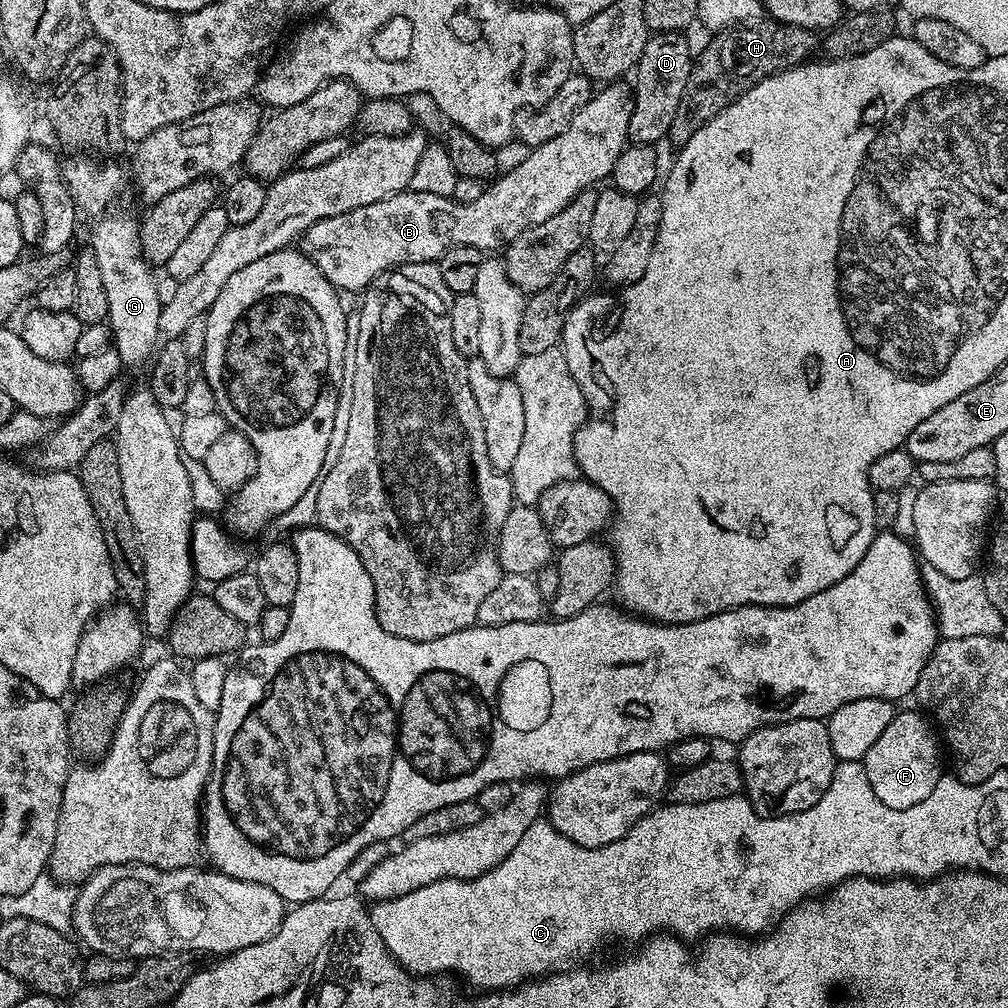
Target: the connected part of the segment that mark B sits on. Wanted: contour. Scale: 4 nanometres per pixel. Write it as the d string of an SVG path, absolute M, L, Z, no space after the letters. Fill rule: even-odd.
M604 86L597 91L574 114L574 122L558 138L550 138L550 142L542 142L540 148L531 149L525 160L520 160L508 173L497 175L482 195L474 198L474 202L458 202L451 196L438 194L422 194L405 190L395 192L393 196L382 198L378 202L370 202L370 206L358 206L346 214L334 214L330 218L322 218L314 222L304 231L298 240L299 251L310 258L322 270L330 283L341 293L363 293L364 289L377 280L384 272L401 266L417 264L431 265L439 261L454 246L474 246L481 250L508 247L518 234L546 222L546 218L554 218L558 210L570 206L570 202L578 194L589 191L599 180L607 181L614 170L614 162L618 162L618 154L626 147L630 114L632 113L632 96L620 86Z

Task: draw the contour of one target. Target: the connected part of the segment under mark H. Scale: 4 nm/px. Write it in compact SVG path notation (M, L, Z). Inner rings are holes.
M744 18L739 22L727 25L704 49L699 49L695 57L690 78L686 82L686 90L682 94L682 102L678 102L678 114L674 114L674 122L670 122L667 134L669 141L673 140L676 146L683 146L694 138L694 134L706 122L710 122L726 106L730 106L746 90L753 88L766 77L783 72L786 68L796 68L805 63L812 51L817 51L818 36L810 28L790 26L771 18Z

